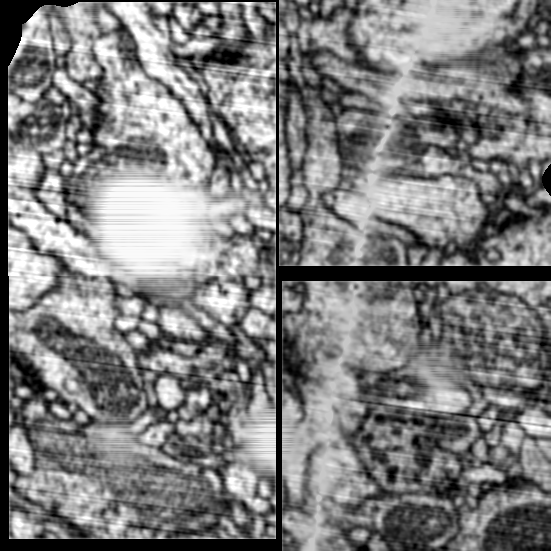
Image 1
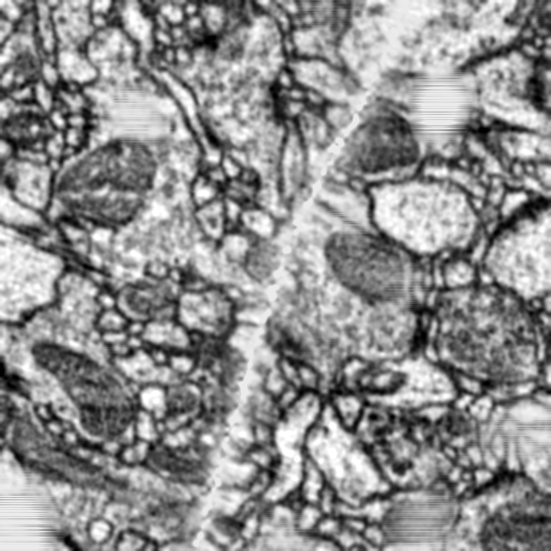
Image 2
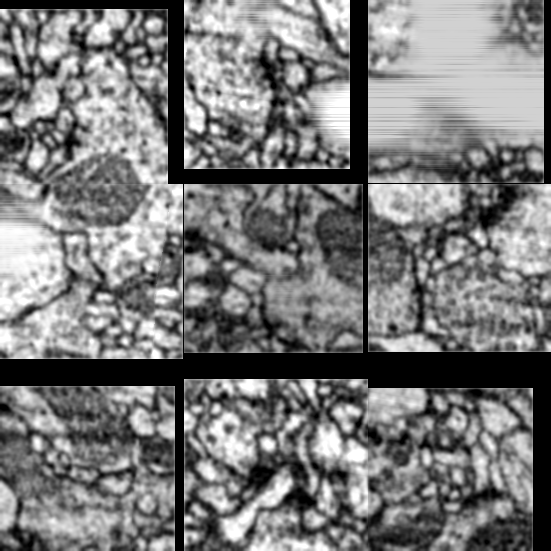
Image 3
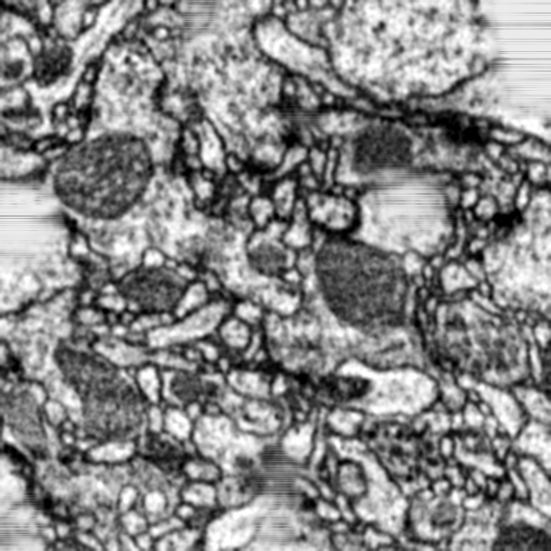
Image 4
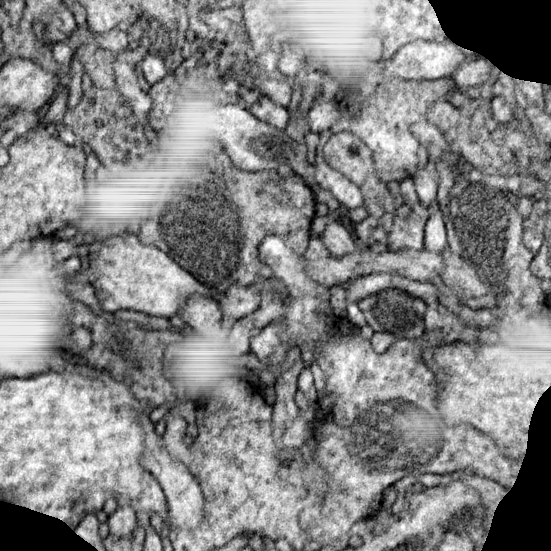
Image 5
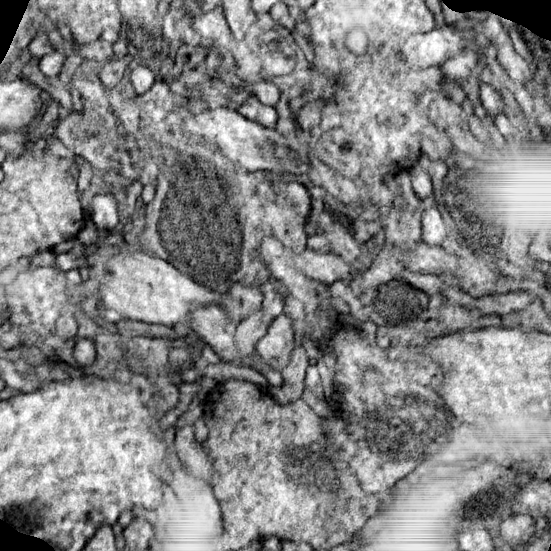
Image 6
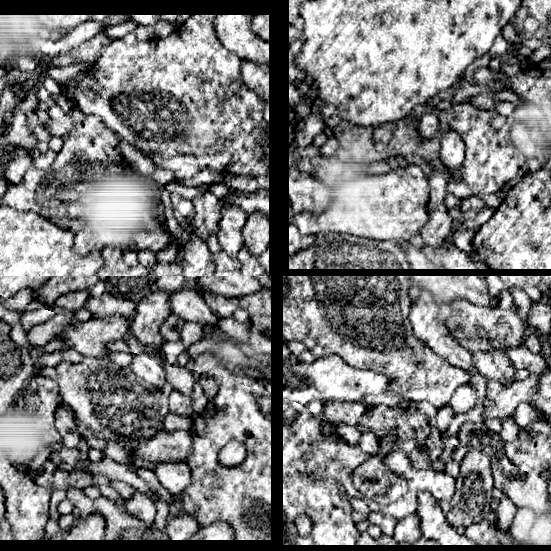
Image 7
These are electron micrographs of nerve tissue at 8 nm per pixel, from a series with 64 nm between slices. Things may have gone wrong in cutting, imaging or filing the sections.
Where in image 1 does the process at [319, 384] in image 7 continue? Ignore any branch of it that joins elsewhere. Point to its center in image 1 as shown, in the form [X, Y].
[416, 388]

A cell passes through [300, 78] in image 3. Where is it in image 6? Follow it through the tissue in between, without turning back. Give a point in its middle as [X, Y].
[192, 457]

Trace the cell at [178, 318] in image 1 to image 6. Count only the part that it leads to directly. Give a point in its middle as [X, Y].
[429, 284]

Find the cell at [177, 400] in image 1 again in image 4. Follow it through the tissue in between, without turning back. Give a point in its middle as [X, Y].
[148, 379]

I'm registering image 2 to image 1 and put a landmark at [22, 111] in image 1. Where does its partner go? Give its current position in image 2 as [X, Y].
[13, 112]

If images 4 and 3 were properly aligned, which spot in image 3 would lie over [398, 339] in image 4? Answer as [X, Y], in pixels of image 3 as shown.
[400, 307]

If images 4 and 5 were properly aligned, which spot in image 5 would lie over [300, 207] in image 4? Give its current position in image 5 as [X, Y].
[225, 328]

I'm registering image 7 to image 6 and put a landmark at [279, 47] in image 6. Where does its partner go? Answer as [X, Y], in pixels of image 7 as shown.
[373, 489]

